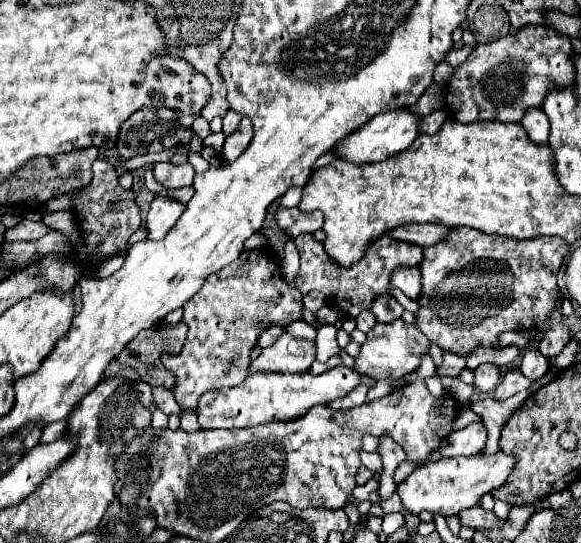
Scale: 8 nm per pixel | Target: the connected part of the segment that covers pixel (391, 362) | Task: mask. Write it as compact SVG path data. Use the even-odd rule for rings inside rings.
M403 320L377 324L367 332L367 342L361 346L361 354L355 358L355 370L375 380L397 380L419 368L421 358L429 354L429 346L431 342L427 336L417 326L411 326Z

